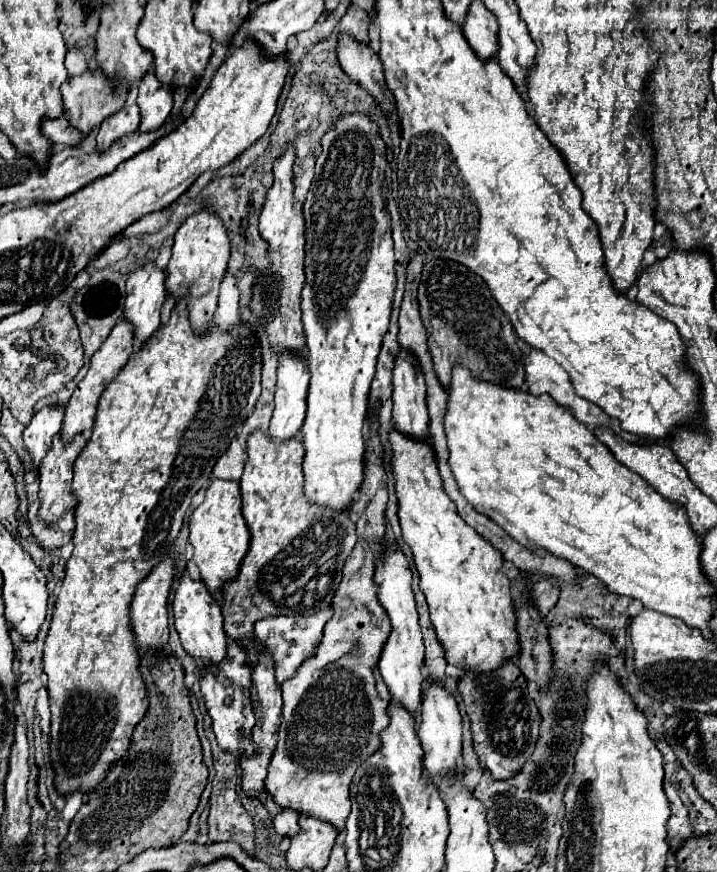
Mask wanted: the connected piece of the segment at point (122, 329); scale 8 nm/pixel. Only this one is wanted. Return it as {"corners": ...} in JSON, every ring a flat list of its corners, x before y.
{"corners":[[118,320,118,324,112,328,112,334,108,336,108,340,100,346,100,350,96,352,96,356,92,356,90,362,90,370,84,376,84,380,76,386,70,402,66,404,66,414,64,414,64,422,62,422,62,430,60,430,60,438,70,444,72,438,76,434,82,434,88,426,94,424,94,416,96,416,96,406,98,406,98,398,102,396,104,388,116,378,116,374,124,368,124,364,128,362,130,354,134,352,134,338,132,338,132,326,124,320]]}

